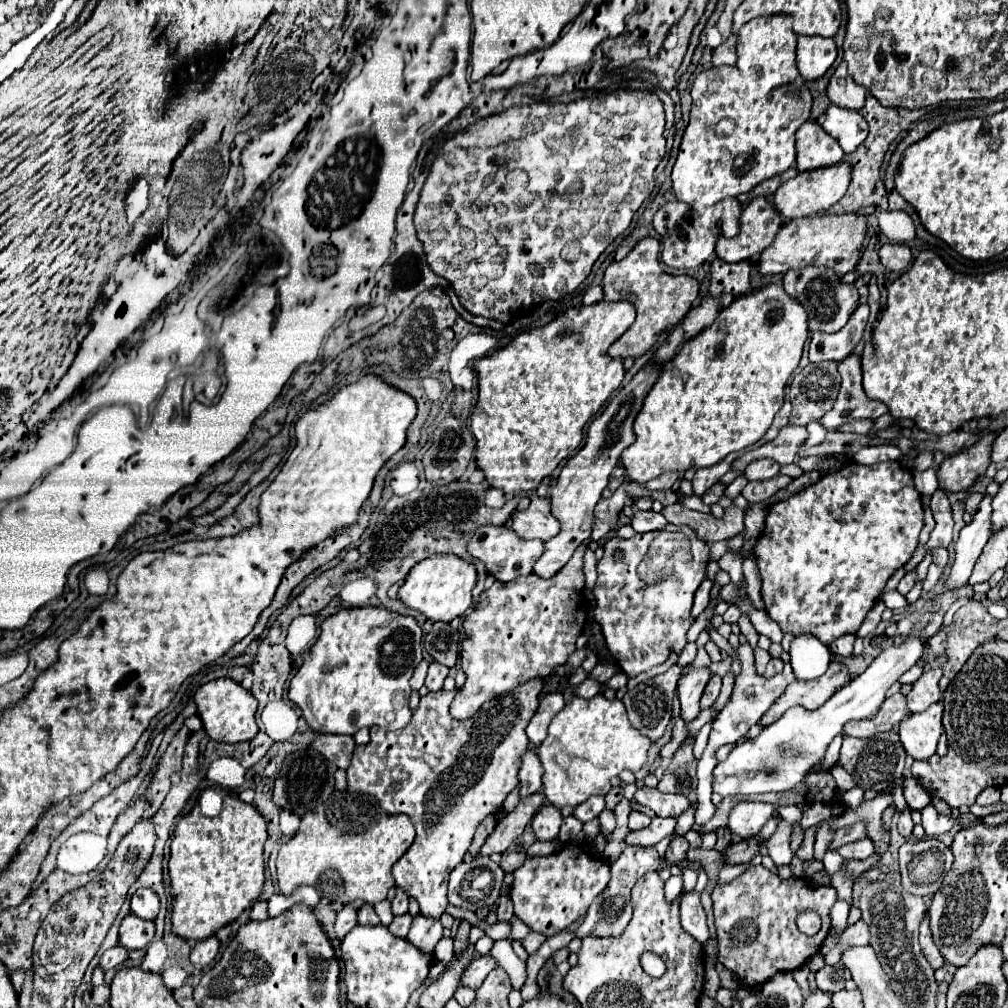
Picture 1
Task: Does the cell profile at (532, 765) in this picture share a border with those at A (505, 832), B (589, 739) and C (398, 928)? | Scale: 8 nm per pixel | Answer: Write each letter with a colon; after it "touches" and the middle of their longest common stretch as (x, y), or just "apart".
A: touches (531, 793)
B: touches (541, 766)
C: apart

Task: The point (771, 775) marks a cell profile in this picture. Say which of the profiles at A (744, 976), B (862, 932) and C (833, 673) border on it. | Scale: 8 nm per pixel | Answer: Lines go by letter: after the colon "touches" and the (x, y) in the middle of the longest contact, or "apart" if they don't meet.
A: apart
B: apart
C: touches (809, 709)

